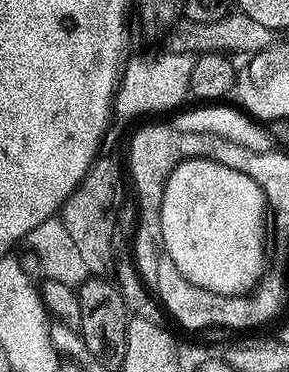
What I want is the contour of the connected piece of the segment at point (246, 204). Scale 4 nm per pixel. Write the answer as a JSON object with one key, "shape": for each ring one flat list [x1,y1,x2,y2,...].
{"shape":[[187,159,182,161,176,166,174,173,170,173,170,177,166,181,166,189,162,193,161,221,162,241,164,242,163,254,168,255,170,261,174,261,178,273,182,273,182,277,186,277,186,281,190,281,202,289,210,289,219,295,247,295,259,284,265,274,264,223,266,227,266,204,262,189,253,179,246,177,246,173,238,173,238,169,230,169,230,165,222,165,213,159]]}

